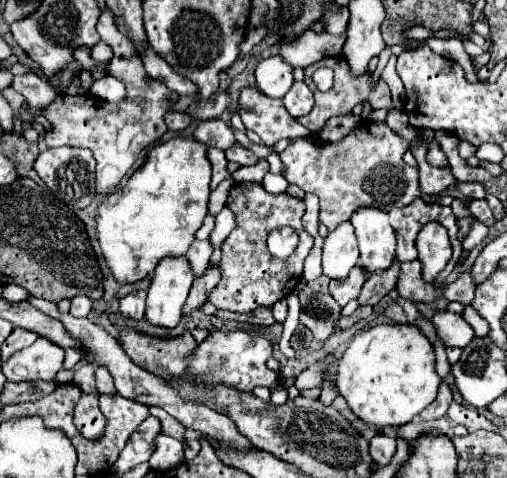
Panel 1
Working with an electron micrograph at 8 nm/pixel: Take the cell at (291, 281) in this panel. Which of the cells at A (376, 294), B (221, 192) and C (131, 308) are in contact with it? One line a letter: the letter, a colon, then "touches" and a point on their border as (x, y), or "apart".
A: apart
B: touches (228, 193)
C: apart

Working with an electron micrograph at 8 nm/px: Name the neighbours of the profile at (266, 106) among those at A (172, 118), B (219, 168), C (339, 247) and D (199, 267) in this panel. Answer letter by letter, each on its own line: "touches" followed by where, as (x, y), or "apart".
A: apart
B: apart
C: apart
D: apart

